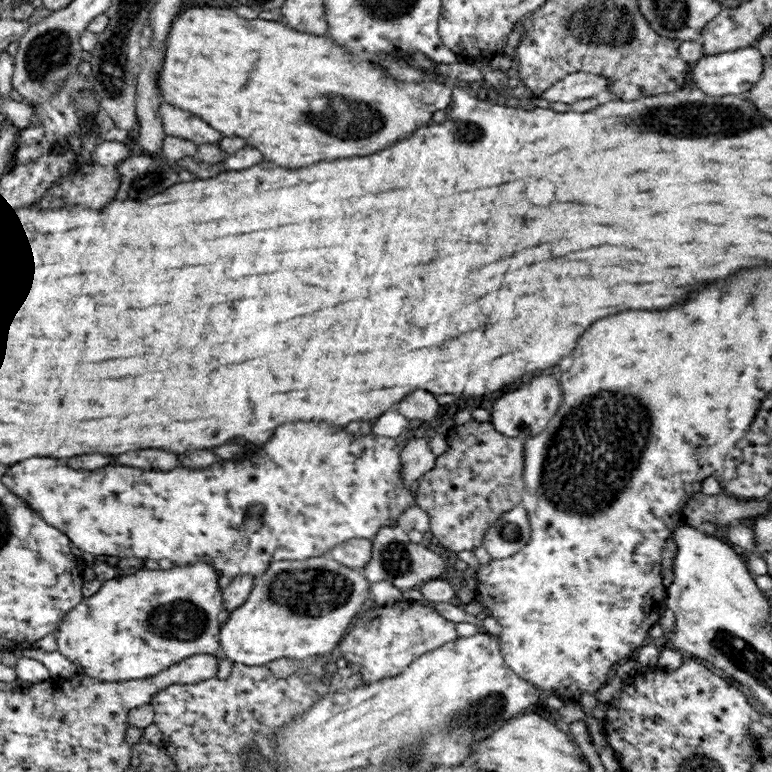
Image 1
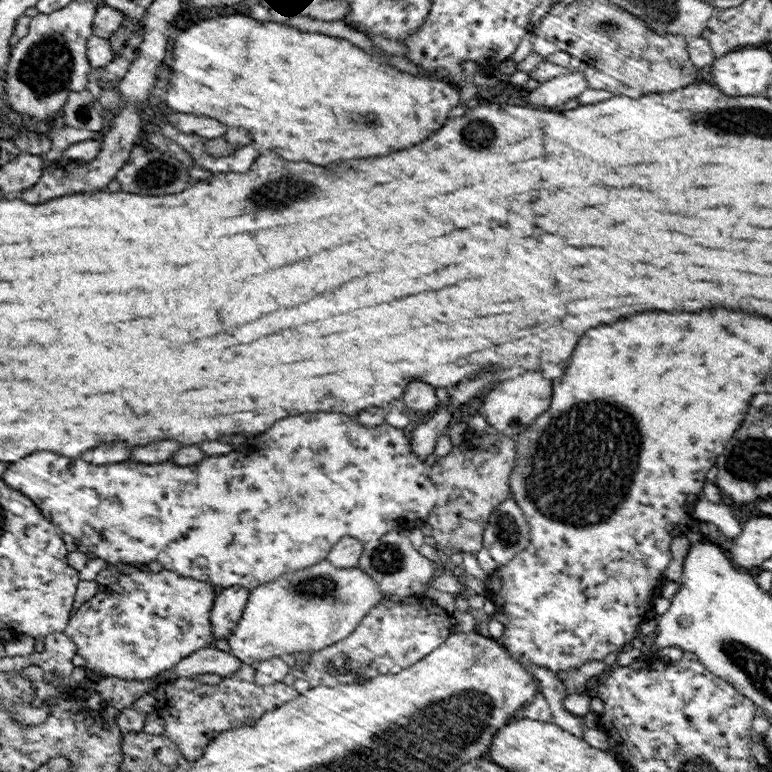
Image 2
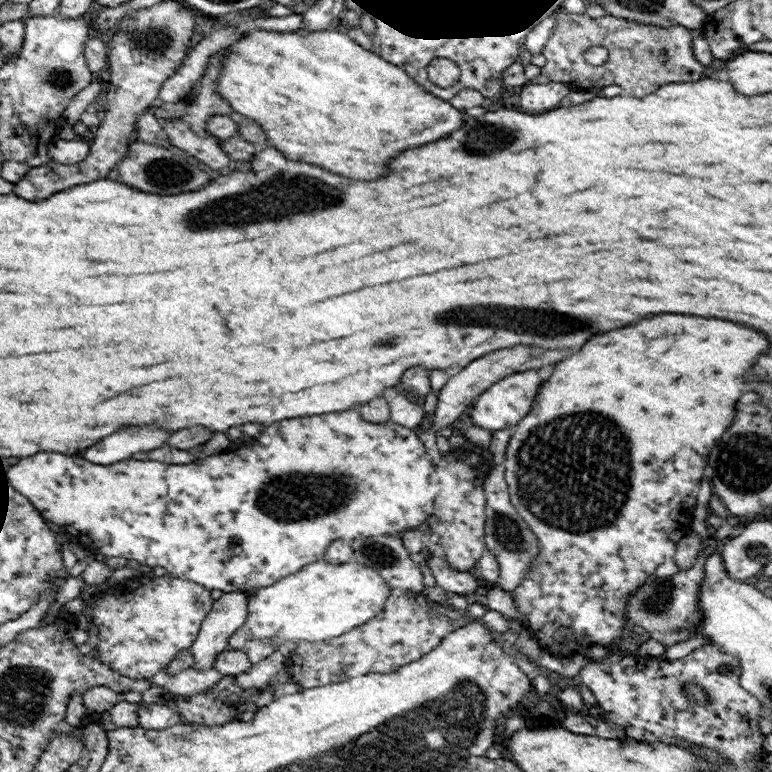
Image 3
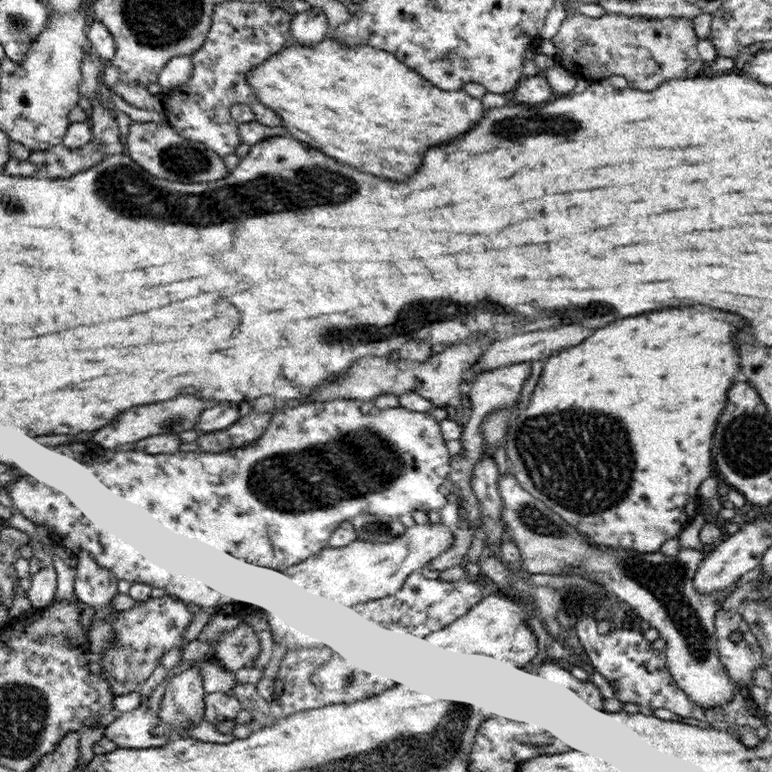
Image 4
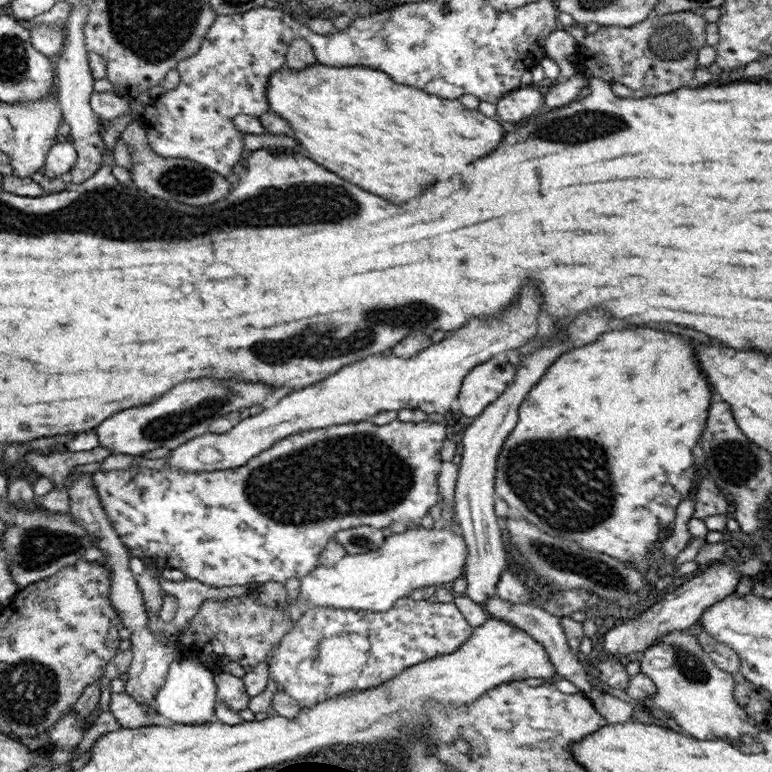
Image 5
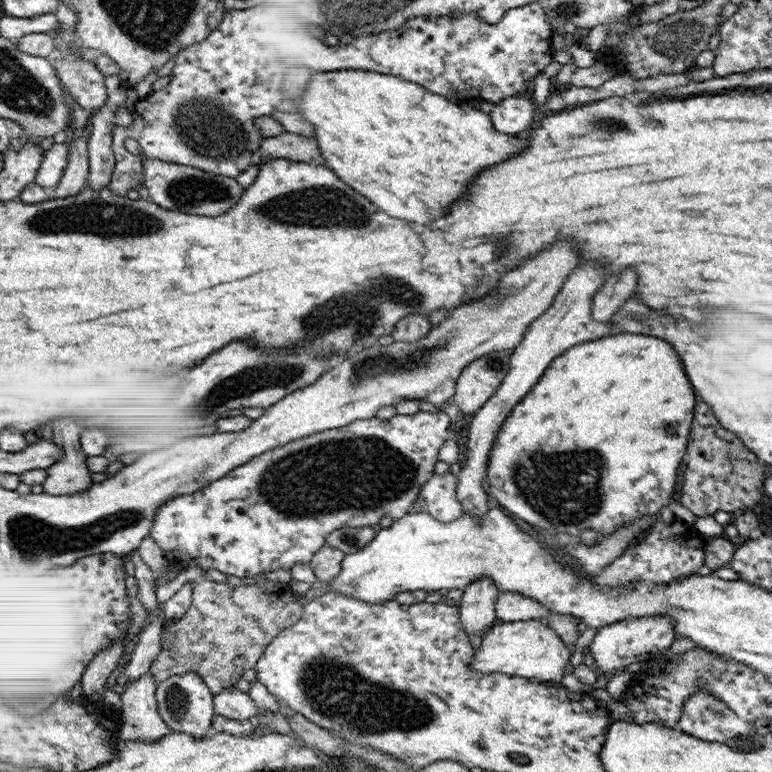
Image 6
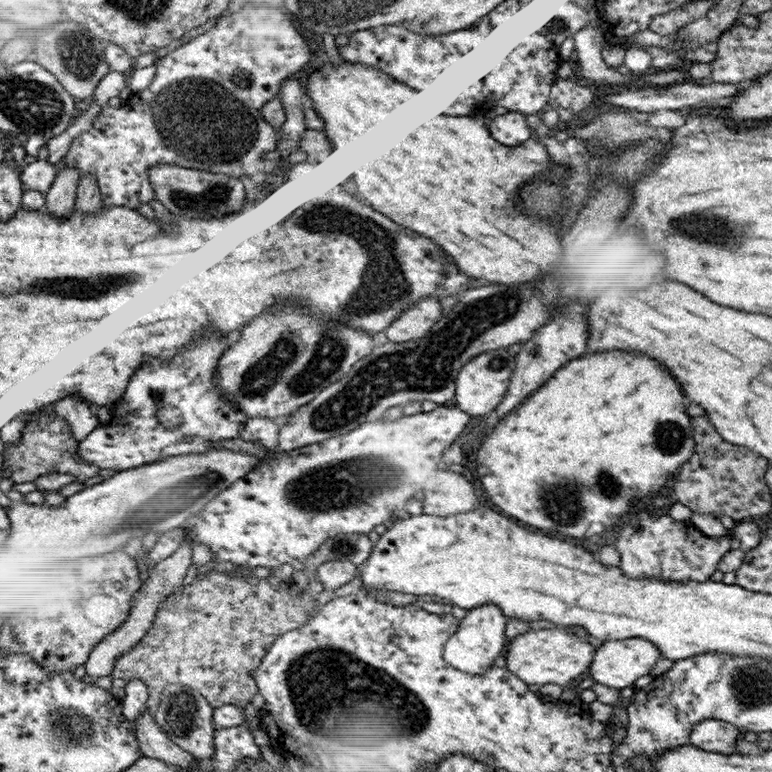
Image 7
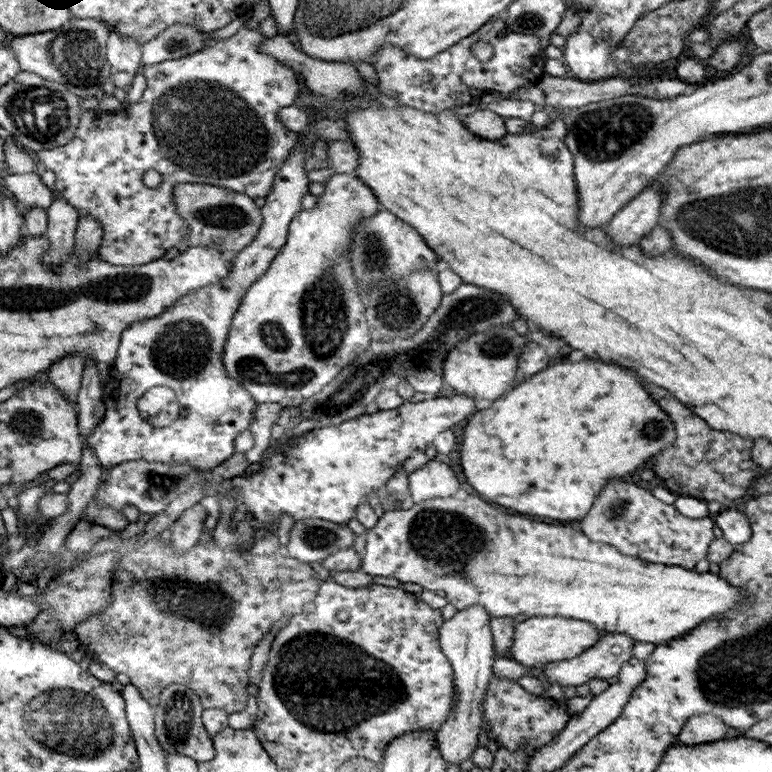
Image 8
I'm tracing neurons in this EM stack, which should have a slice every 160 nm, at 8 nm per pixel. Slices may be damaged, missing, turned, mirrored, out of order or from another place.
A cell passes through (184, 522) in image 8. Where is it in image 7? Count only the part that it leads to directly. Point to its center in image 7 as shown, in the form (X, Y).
(164, 577)

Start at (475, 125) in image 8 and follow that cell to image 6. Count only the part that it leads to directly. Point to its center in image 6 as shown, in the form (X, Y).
(514, 115)

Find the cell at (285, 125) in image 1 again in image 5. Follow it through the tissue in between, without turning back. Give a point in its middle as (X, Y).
(393, 141)

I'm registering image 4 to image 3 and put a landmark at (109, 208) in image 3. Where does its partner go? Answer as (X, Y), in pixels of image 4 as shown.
(116, 194)

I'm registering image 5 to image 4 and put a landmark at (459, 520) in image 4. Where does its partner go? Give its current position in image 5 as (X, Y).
(449, 541)

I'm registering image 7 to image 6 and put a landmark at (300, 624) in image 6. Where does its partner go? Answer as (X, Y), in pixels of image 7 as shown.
(307, 632)

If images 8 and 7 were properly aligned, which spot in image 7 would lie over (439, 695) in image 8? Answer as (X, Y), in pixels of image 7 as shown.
(447, 704)

